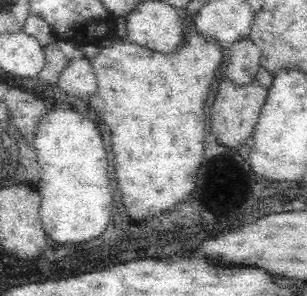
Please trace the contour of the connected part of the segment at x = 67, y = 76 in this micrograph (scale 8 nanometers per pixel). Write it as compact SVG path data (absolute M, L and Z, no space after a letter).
M84 55L80 59L71 59L66 62L61 75L59 75L59 87L63 91L67 91L69 95L87 99L89 91L93 93L97 89L95 78L91 59Z

